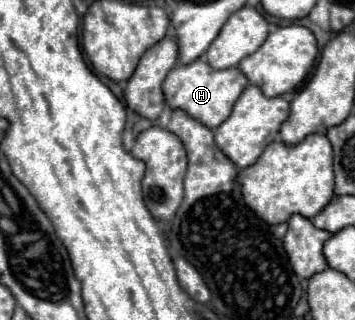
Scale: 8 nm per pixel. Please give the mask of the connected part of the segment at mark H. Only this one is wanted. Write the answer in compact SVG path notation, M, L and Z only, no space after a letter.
M203 58L191 62L191 64L177 64L169 76L165 78L165 104L175 110L187 112L187 116L195 118L203 126L215 130L221 126L229 114L237 98L241 96L243 88L247 86L247 78L241 74L239 68L227 68L227 70L213 70Z

